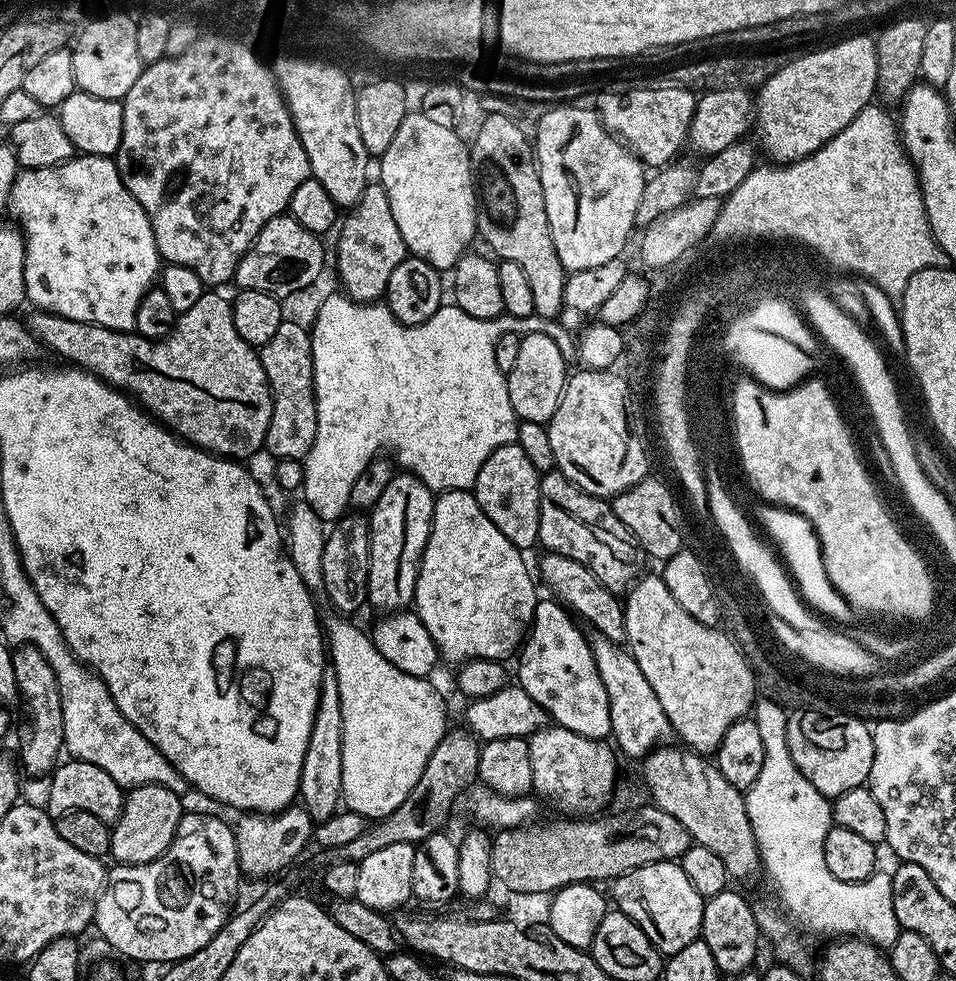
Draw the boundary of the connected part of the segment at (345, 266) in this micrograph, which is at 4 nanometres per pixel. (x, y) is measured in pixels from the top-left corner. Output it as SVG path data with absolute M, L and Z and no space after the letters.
M378 182L369 183L362 198L343 217L339 225L340 237L336 240L336 272L340 275L339 287L345 296L360 304L379 301L390 282L390 274L398 262L409 255L404 245L398 222L394 222L394 210L390 210L390 198Z

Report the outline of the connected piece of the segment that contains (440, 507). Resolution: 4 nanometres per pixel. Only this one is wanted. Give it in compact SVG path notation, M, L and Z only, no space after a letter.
M459 488L436 496L430 538L420 559L416 579L414 610L422 618L422 626L430 630L430 638L434 638L445 661L453 660L456 666L474 658L504 662L512 651L513 655L523 645L538 599L537 581L534 576L532 581L524 556L525 553L516 548L490 518L486 518L471 491Z

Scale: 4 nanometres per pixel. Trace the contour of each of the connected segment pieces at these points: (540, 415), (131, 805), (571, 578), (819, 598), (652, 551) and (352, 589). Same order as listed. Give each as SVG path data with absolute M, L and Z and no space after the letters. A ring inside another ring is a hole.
M532 332L521 335L518 346L518 358L514 361L514 370L507 372L510 406L514 406L521 421L529 420L547 425L568 383L570 368L564 365L564 352L552 336L544 332Z
M138 786L131 789L125 795L122 814L118 818L118 822L111 825L111 859L114 858L113 861L116 864L145 864L146 862L154 862L154 858L158 858L168 849L170 842L174 838L174 830L178 830L178 822L184 817L186 805L180 800L183 800L181 793L174 790L166 790L166 786Z
M545 551L540 560L540 576L544 584L552 588L551 595L557 601L566 605L577 617L582 616L595 631L601 632L610 642L627 645L626 618L624 617L624 606L621 597L617 593L606 590L598 578L582 562L574 562L574 558L566 558L557 552ZM580 615L580 616L579 616Z
M764 506L760 512L760 524L768 531L767 539L780 547L779 555L790 573L799 596L816 616L831 622L836 626L848 624L854 615L854 609L848 599L842 595L830 582L830 578L824 569L824 555L820 552L820 540L816 537L816 529L812 522L807 520L799 512L791 511L779 506ZM784 555L784 556L783 556ZM830 620L833 620L830 621Z
M652 479L639 480L633 488L611 497L610 503L614 514L618 514L618 522L630 530L632 537L640 543L645 557L652 559L653 556L657 562L663 562L685 547L684 520L680 517L680 508L671 490L662 481Z
M345 514L327 529L322 550L322 582L328 601L341 614L352 614L368 604L370 534L363 515ZM361 516L361 517L360 517Z

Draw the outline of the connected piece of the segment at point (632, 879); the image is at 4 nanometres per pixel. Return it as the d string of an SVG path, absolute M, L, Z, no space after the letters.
M663 860L638 866L638 870L630 870L611 881L610 888L615 907L626 913L665 957L670 957L682 950L682 946L690 946L690 942L701 939L705 897L694 890L690 878L686 878L686 870L682 870L677 861Z

